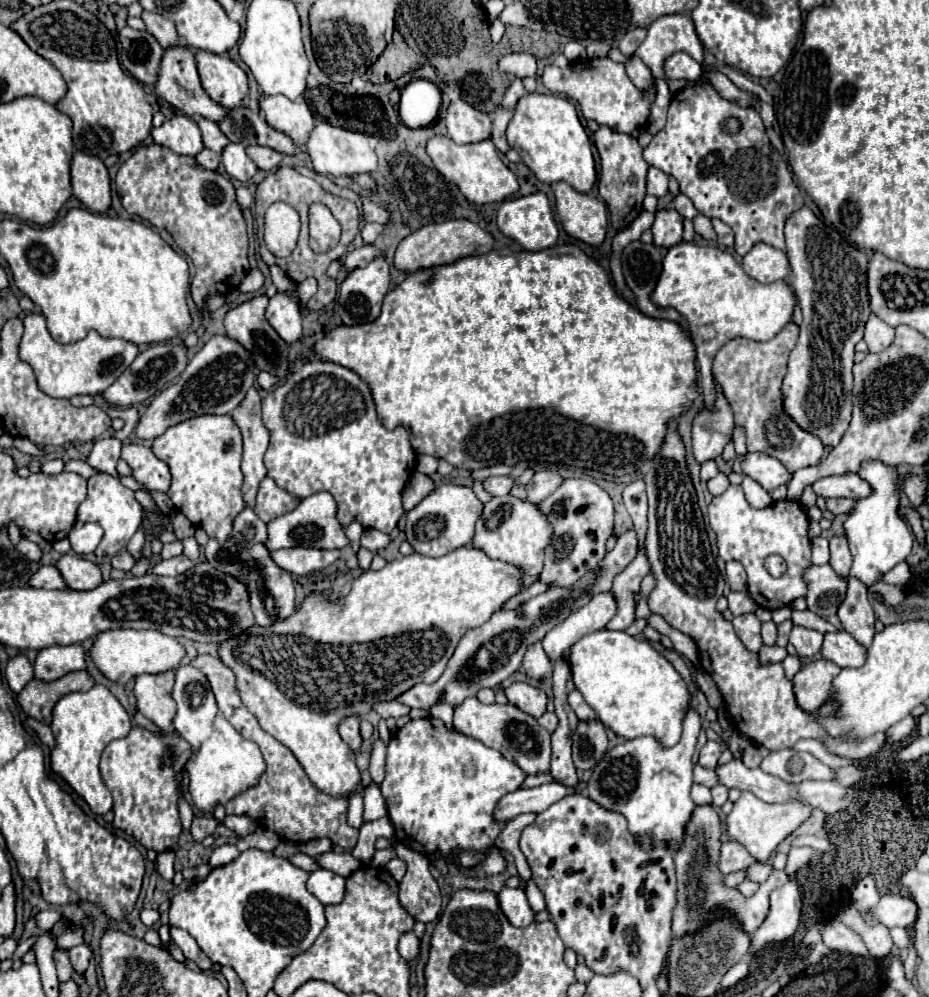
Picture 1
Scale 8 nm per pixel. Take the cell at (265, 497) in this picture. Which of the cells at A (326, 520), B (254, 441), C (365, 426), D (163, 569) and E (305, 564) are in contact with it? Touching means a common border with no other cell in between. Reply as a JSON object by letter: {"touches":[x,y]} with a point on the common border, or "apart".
{"A":{"touches":[284,513]},"B":{"touches":[257,490]},"C":{"touches":[282,488]},"D":"apart","E":"apart"}

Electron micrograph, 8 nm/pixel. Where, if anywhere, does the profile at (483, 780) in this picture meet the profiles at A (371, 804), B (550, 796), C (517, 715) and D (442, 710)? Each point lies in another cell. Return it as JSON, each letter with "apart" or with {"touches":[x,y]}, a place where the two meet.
{"A":{"touches":[384,800]},"B":{"touches":[497,803]},"C":{"touches":[492,748]},"D":{"touches":[441,721]}}

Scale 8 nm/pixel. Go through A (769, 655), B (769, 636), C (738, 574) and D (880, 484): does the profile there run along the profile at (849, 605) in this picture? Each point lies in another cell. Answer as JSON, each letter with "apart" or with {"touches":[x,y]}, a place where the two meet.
{"A":"apart","B":"apart","C":"apart","D":{"touches":[859,579]}}

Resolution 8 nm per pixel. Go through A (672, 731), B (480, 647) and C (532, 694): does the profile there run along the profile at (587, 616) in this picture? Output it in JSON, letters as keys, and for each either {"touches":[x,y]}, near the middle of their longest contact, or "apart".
{"A":{"touches":[582,637]},"B":{"touches":[574,611]},"C":"apart"}

